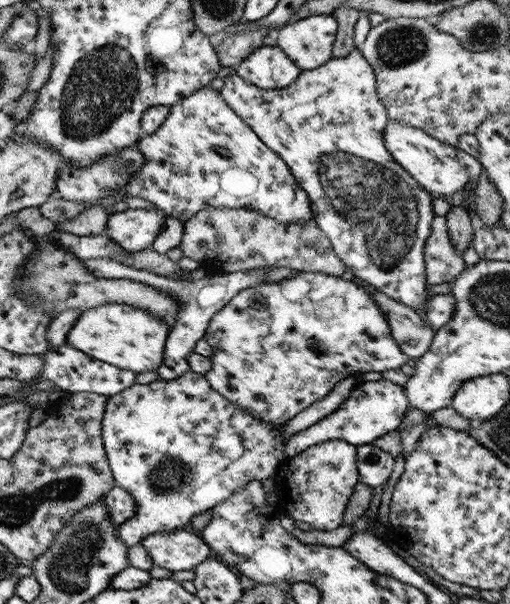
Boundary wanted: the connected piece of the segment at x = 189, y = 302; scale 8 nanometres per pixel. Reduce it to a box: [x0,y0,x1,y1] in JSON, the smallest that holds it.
[81,259,269,380]

